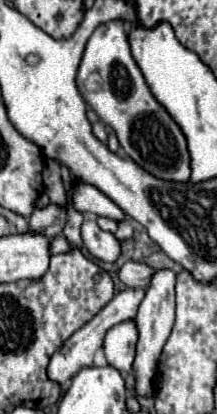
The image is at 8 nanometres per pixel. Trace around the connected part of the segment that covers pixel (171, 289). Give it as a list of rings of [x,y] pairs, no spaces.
[[[161,269],[153,275],[151,285],[145,293],[145,299],[141,301],[141,307],[137,311],[137,329],[139,329],[139,343],[137,343],[137,355],[133,361],[133,375],[135,375],[135,395],[137,397],[151,397],[153,395],[153,381],[157,375],[157,363],[159,355],[163,351],[163,345],[169,339],[169,333],[173,329],[175,319],[175,273],[169,269]]]

